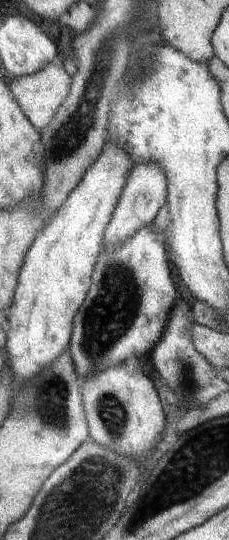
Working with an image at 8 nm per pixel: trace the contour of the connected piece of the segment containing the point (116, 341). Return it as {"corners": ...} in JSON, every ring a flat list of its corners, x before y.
{"corners":[[152,226,140,228,134,235,127,237,118,245,110,245,98,256,97,267,93,273,93,282,89,289,86,304,82,304,73,321,73,339,68,347,82,384,86,379,97,375,98,371,116,367,122,362,128,362,134,356,138,358,150,353,161,341,168,327,168,321,173,308,178,301,176,284,172,278,172,268,168,262,166,246,160,242,158,234]]}

